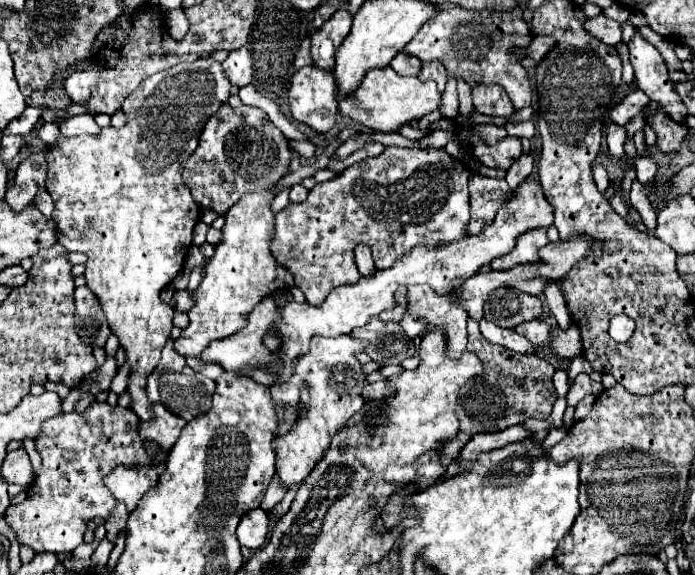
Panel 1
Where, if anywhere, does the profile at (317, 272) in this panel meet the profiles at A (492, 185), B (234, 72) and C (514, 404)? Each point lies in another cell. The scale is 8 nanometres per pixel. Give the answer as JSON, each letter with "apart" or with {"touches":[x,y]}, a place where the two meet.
{"A":{"touches":[469,204]},"B":"apart","C":"apart"}

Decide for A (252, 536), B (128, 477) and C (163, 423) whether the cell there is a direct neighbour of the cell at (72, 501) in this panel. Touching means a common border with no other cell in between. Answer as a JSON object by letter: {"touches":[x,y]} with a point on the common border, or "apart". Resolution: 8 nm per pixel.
{"A":"apart","B":{"touches":[112,470]},"C":{"touches":[143,445]}}

